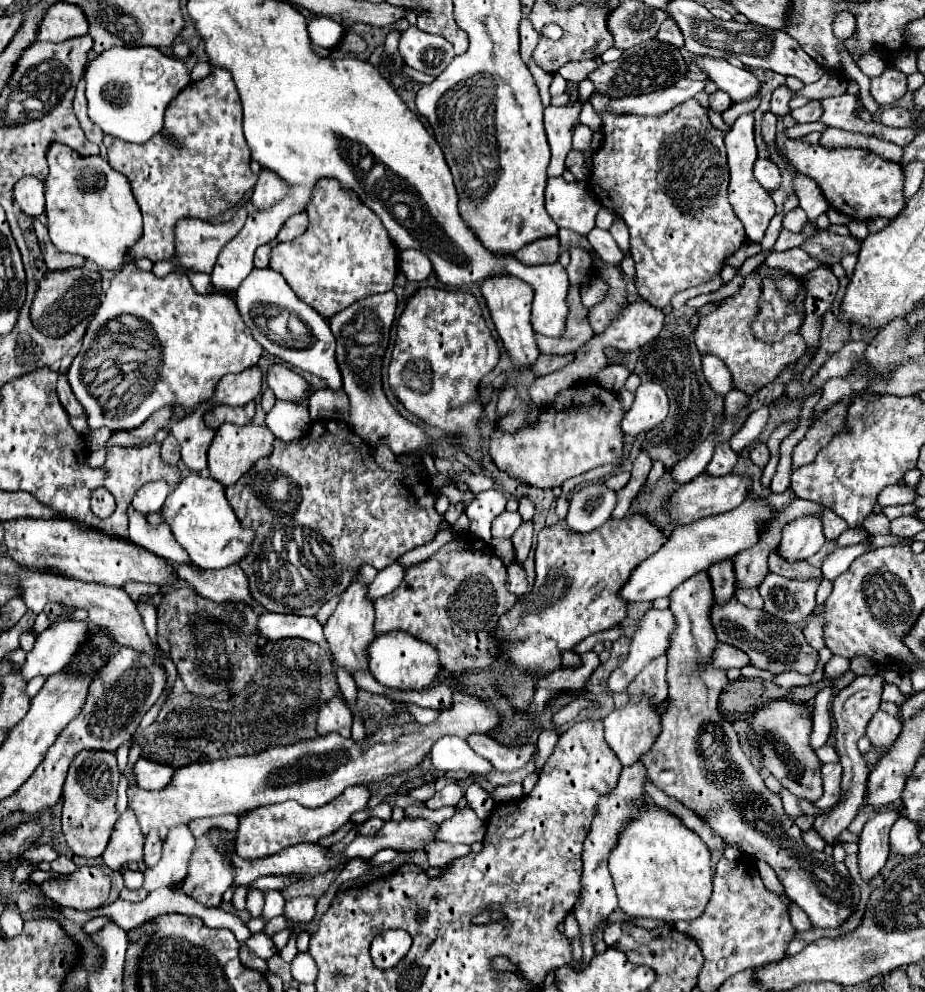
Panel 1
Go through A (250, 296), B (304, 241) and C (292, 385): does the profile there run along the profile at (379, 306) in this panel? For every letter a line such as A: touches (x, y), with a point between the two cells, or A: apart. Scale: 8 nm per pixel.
A: touches (335, 352)
B: touches (359, 298)
C: apart

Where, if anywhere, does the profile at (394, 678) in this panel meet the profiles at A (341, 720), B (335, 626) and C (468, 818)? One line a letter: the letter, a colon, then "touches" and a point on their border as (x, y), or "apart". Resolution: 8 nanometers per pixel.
A: apart
B: touches (366, 653)
C: apart

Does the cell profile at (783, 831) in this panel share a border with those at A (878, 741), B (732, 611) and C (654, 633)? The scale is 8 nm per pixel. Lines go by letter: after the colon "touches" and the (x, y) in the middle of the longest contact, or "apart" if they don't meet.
A: apart
B: touches (712, 625)
C: touches (673, 630)

